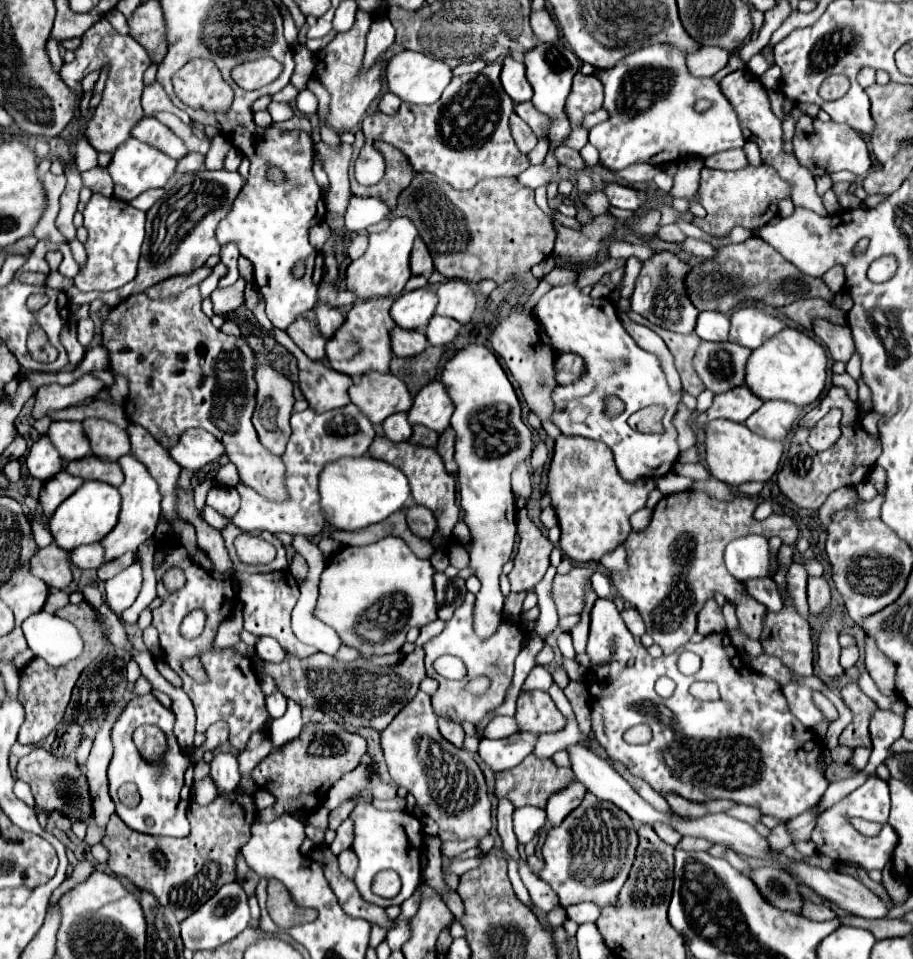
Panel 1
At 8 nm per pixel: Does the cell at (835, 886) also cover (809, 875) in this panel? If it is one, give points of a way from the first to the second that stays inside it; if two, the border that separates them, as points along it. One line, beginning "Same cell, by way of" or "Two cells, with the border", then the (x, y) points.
Same cell, by way of (822, 882)

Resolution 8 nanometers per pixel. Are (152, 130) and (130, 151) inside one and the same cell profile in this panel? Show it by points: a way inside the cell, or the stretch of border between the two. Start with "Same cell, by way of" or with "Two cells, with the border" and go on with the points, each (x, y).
Two cells, with the border (132, 137), (141, 139), (144, 143), (148, 143), (148, 145), (156, 146), (157, 150), (163, 151), (166, 155), (178, 160)

